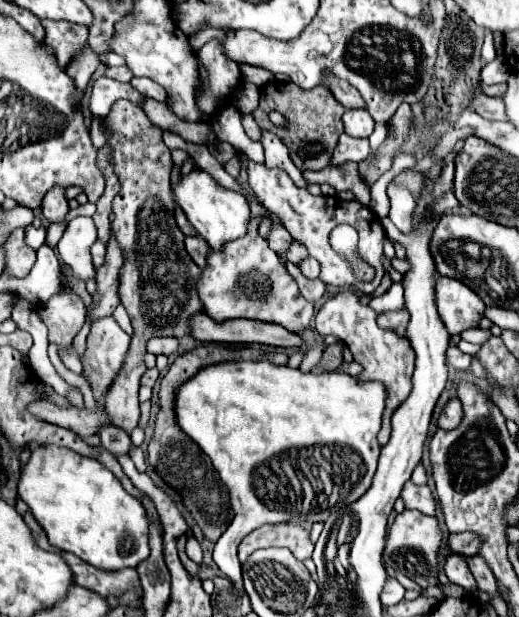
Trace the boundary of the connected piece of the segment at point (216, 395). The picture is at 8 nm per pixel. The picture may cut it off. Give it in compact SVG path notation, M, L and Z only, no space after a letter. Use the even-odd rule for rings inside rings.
M269 360L211 364L177 388L175 420L179 428L211 458L231 496L235 518L215 544L213 560L235 586L241 586L237 546L243 536L269 522L325 522L331 512L353 504L367 492L381 452L377 432L381 428L383 408L385 388L381 382L361 382L345 372L301 372L299 368L277 366ZM303 482L311 484L313 490L307 510L303 504Z

